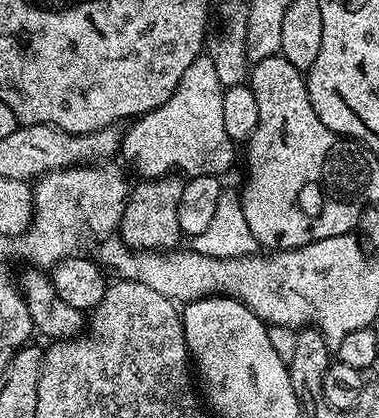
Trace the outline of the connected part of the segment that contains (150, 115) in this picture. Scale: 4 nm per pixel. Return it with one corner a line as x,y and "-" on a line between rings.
200,55
193,59
171,98
126,126
127,133
125,129
121,137
121,157
143,179
162,179
168,175
182,175
187,179
223,175
234,163
237,149
236,142
225,131
224,90
211,56

